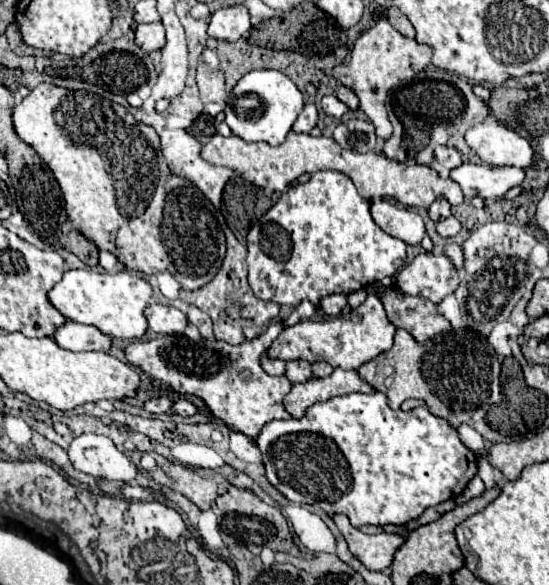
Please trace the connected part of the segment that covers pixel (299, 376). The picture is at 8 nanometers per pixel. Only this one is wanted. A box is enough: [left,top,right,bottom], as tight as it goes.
[285,360,313,384]

